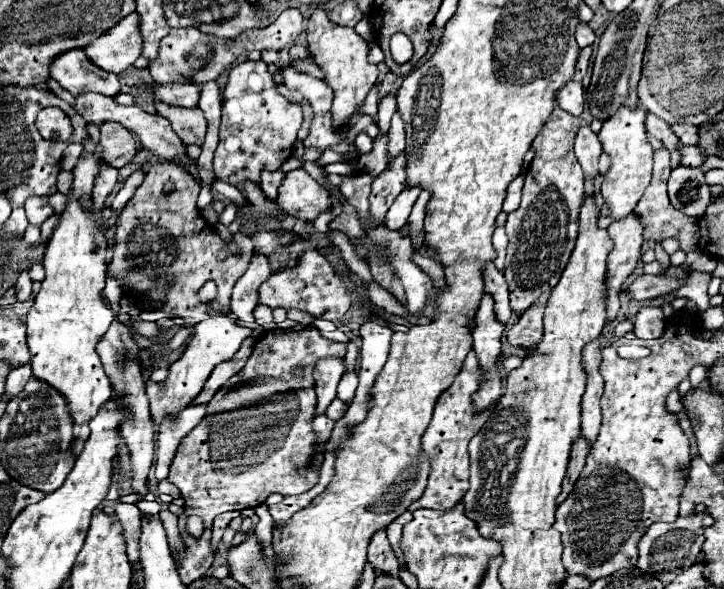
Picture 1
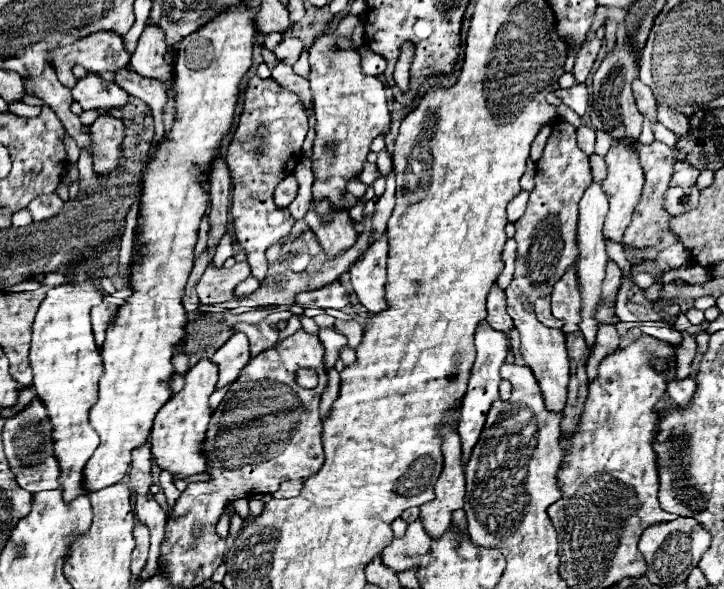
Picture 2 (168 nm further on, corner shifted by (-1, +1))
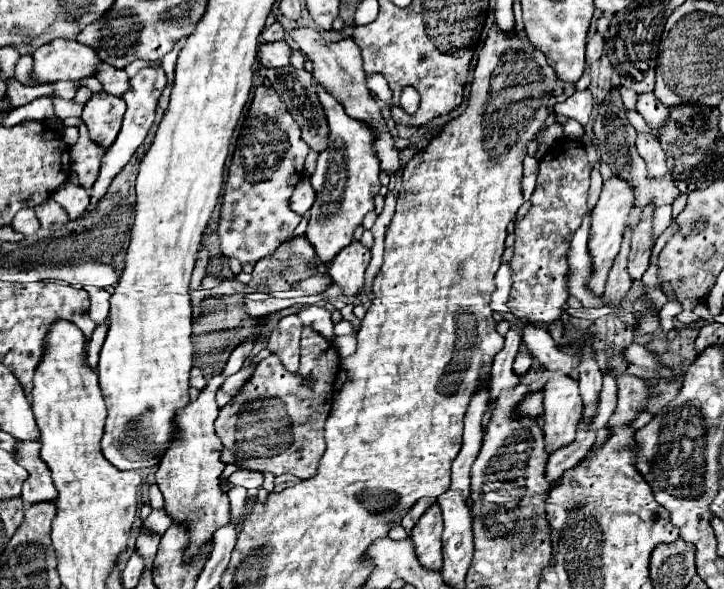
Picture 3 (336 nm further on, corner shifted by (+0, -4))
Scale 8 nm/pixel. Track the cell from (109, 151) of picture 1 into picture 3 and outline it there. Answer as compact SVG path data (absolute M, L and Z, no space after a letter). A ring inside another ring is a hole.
M81 123L79 127L79 139L77 143L71 147L71 169L79 179L79 185L85 189L91 189L97 173L99 173L99 161L103 159L105 151L99 149L99 145L95 145L89 139L87 127Z

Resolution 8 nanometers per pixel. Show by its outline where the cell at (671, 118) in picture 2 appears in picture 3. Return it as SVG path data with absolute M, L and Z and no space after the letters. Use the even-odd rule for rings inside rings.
M639 93L637 95L637 113L651 125L659 127L667 119L669 109L653 95L653 93Z

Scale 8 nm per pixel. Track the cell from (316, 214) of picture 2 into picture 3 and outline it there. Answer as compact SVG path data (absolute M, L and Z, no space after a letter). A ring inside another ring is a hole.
M359 241L347 245L347 249L343 249L343 253L335 257L335 261L331 261L329 275L341 287L343 295L355 297L363 291L363 277L369 261L371 251L363 247Z

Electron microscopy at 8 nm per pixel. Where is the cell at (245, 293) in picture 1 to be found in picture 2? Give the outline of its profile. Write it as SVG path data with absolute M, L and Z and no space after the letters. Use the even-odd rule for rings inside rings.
M252 78L242 96L244 112L240 114L232 142L228 144L226 164L232 180L234 234L240 242L240 248L248 254L252 276L262 282L268 270L268 246L284 238L296 222L286 208L276 208L272 200L272 188L276 188L284 176L292 174L296 162L300 160L302 142L308 132L308 116L300 98L294 92L278 86L272 78Z

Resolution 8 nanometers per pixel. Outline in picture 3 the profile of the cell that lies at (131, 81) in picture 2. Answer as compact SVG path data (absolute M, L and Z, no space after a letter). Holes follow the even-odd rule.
M99 63L95 67L95 71L93 71L93 77L99 79L99 83L103 85L103 91L109 93L109 95L121 97L127 91L129 77L127 77L127 73L123 69L115 69L115 67Z

